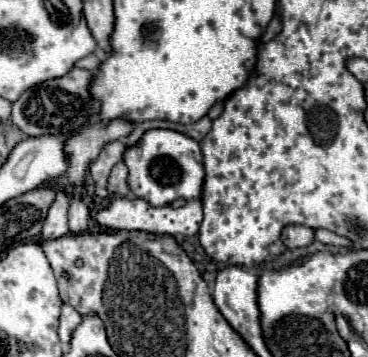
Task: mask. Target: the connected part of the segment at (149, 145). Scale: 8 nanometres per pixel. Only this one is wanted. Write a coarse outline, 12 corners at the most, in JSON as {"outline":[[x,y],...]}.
{"outline":[[148,130],[124,152],[128,188],[150,206],[202,194],[196,140]]}

